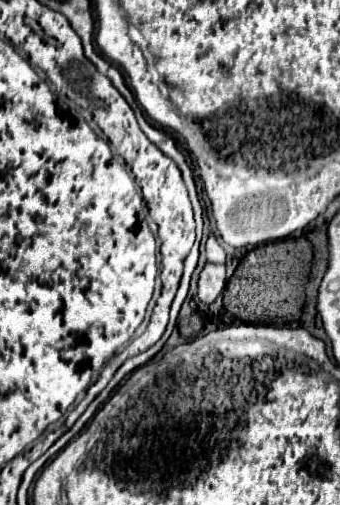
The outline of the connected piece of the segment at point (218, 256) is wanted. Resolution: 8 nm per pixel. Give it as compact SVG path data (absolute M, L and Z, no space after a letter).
M209 235L207 245L205 245L205 253L207 253L207 261L211 261L211 263L225 263L225 251L217 243L215 235Z

